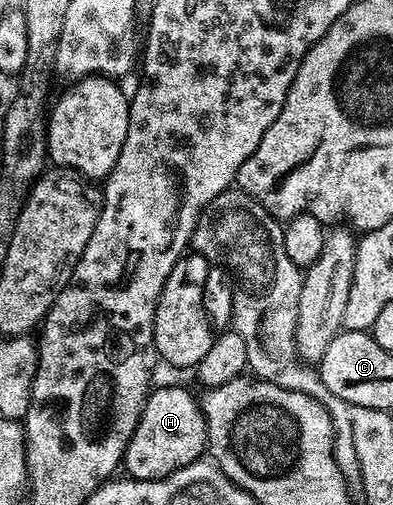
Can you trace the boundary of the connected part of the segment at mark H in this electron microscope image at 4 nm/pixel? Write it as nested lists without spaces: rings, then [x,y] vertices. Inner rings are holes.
[[[156,387],[147,394],[146,404],[142,406],[136,429],[126,446],[124,471],[126,467],[125,474],[132,479],[163,479],[190,463],[199,462],[207,450],[206,418],[202,415],[196,395],[194,399],[193,393],[185,391],[182,387]]]

